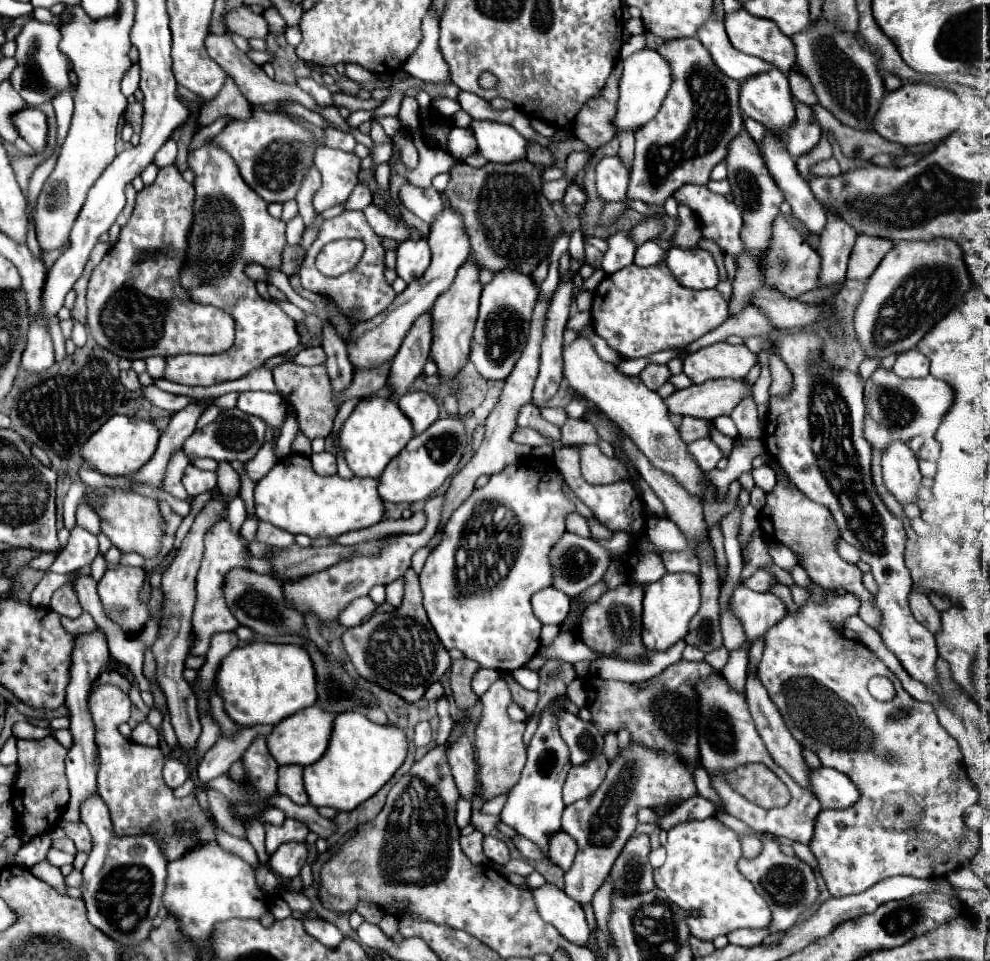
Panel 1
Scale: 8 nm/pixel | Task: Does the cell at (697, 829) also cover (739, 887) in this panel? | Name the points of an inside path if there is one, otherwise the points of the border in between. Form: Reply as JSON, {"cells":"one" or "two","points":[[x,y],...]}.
{"cells":"one","points":[[710,863]]}

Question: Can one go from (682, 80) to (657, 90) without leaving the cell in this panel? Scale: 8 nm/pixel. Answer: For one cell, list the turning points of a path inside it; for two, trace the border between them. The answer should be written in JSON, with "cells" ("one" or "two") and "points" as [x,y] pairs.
{"cells":"two","points":[[634,133],[644,128],[645,124],[653,121],[653,118],[659,113],[671,87],[671,67],[656,50]]}

